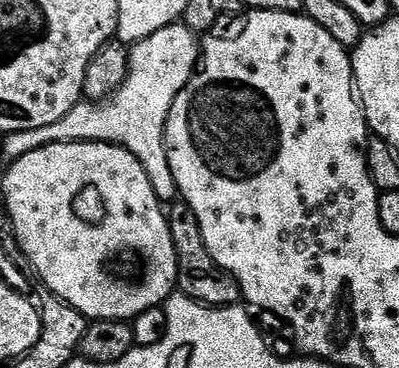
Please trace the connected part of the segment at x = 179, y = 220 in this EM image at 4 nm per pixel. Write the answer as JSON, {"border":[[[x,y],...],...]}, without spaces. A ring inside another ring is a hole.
{"border":[[[177,201],[168,208],[167,218],[171,229],[171,241],[177,254],[177,282],[180,294],[207,307],[232,307],[242,302],[241,290],[233,279],[221,269],[221,266],[207,253],[207,245],[203,241],[203,233],[199,229],[199,221],[195,213],[183,201]]]}

